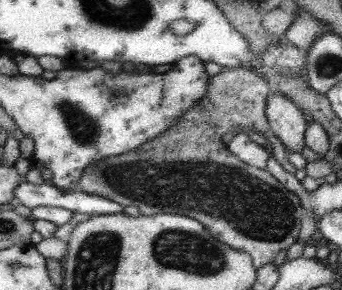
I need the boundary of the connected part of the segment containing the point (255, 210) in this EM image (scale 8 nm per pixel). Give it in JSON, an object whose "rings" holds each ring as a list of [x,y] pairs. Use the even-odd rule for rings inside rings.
{"rings":[[[222,67],[217,76],[211,76],[207,85],[207,94],[194,104],[178,123],[161,136],[148,140],[135,150],[106,156],[96,160],[83,169],[81,178],[69,189],[87,194],[96,194],[121,204],[126,209],[153,216],[159,213],[190,216],[199,220],[217,238],[229,247],[245,251],[251,256],[255,270],[275,261],[279,251],[288,250],[299,238],[301,220],[307,210],[300,203],[299,197],[287,190],[270,172],[245,164],[239,157],[229,152],[227,144],[221,140],[223,134],[236,133],[240,128],[258,127],[269,132],[265,114],[267,97],[271,93],[268,82],[257,73],[245,68]]]}

